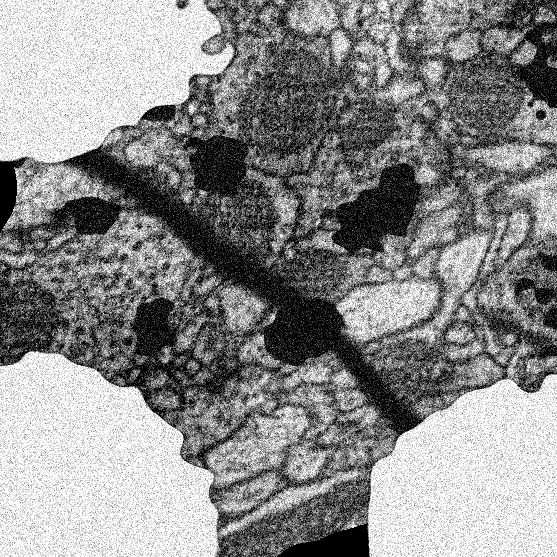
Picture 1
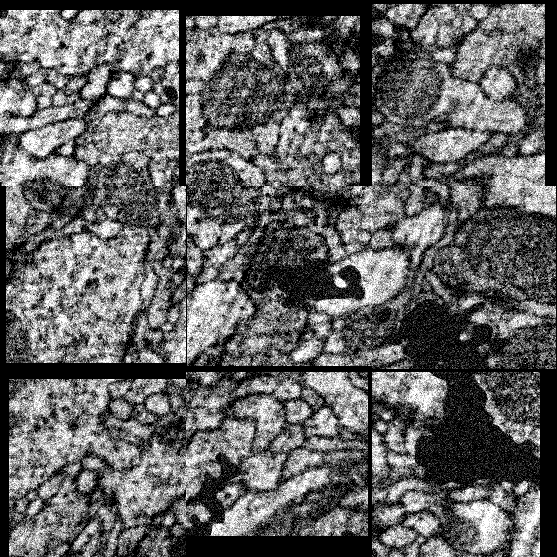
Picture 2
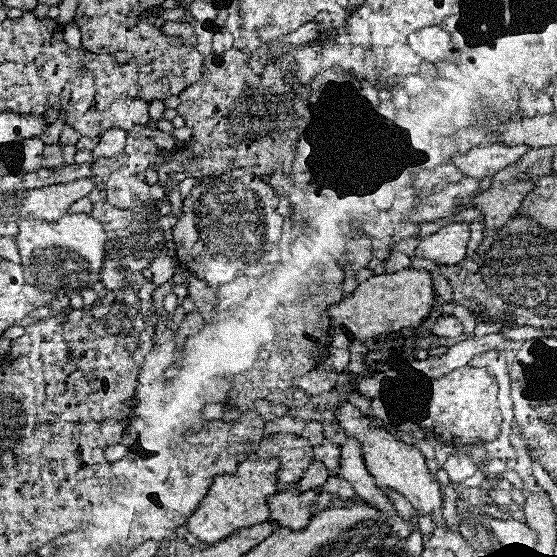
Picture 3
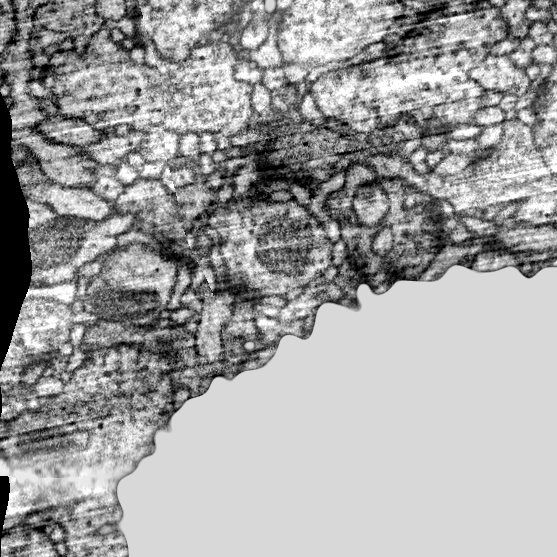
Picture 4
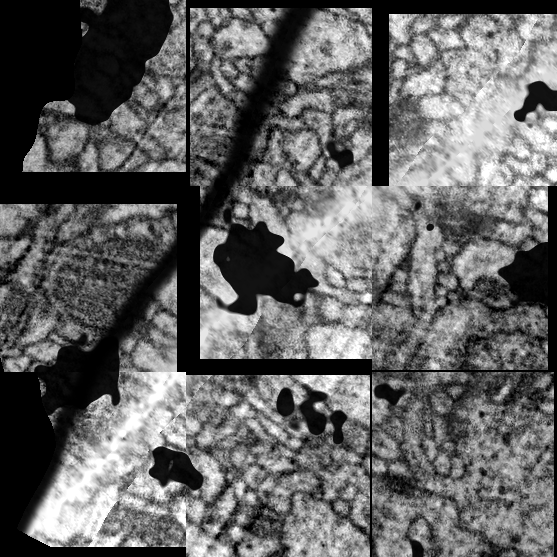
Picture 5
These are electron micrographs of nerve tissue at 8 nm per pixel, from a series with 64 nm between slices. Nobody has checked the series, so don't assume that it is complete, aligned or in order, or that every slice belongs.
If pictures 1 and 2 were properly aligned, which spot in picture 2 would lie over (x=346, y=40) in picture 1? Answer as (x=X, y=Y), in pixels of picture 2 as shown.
(x=285, y=33)

